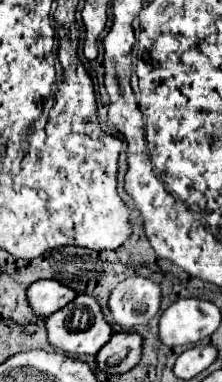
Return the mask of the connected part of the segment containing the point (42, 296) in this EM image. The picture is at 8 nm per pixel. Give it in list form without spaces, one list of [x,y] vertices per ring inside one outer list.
[[[54,279],[36,281],[28,287],[28,303],[36,311],[36,315],[44,315],[44,317],[66,307],[74,297],[76,297],[74,289],[62,285]]]

